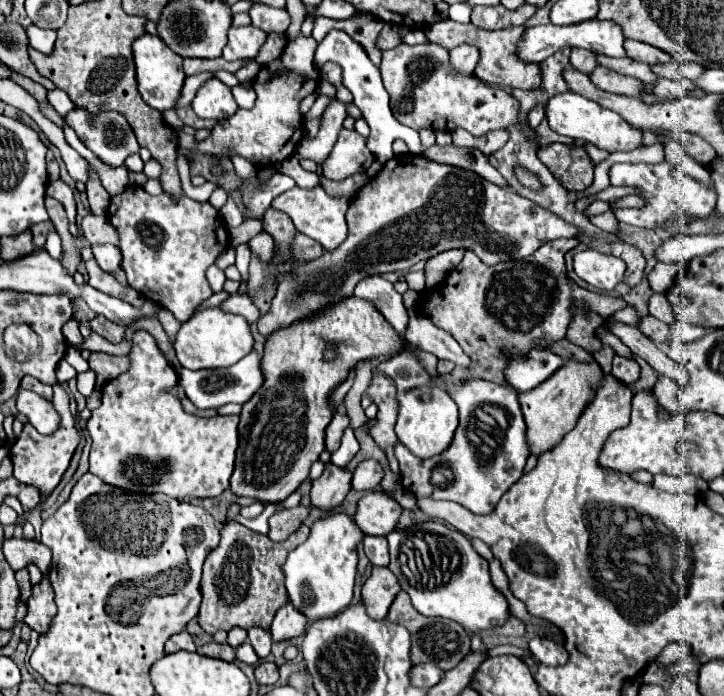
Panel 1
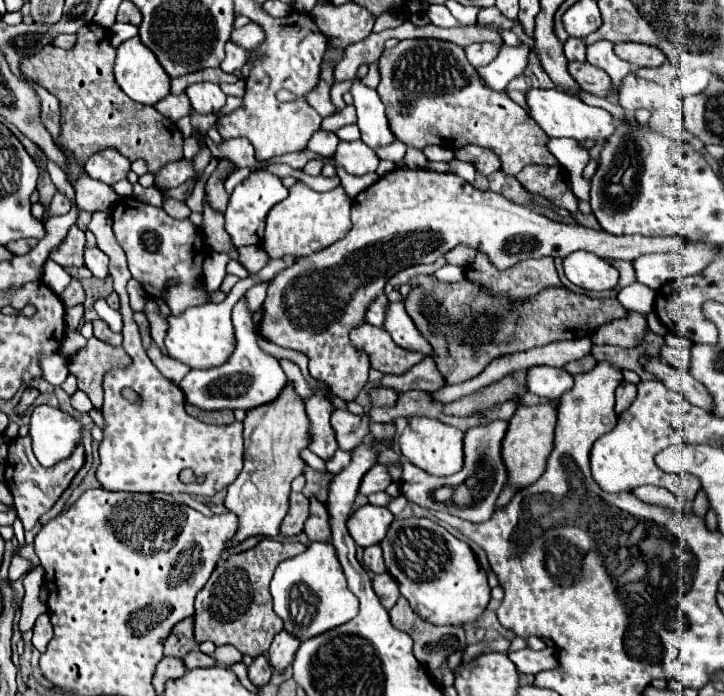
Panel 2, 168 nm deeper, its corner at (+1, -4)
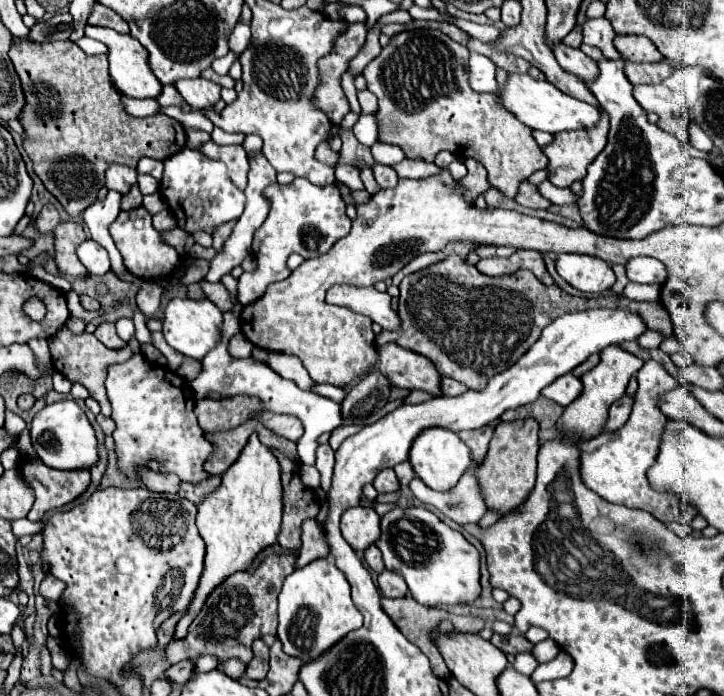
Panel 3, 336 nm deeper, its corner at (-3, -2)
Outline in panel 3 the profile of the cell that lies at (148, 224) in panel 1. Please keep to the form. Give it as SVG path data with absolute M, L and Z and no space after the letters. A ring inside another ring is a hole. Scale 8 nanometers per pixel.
M137 207L137 209L131 209L131 211L121 211L119 217L111 223L109 233L111 233L121 257L123 257L125 267L135 277L153 279L153 281L167 279L167 277L171 277L175 273L175 269L177 269L179 261L181 261L181 255L177 253L177 249L167 245L163 241L161 231L157 231L153 227L151 213L145 207Z

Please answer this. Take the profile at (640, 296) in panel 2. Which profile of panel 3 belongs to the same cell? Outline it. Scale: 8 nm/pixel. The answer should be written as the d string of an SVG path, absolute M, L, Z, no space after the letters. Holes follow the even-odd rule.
M629 283L623 295L631 301L659 301L659 285L641 285Z

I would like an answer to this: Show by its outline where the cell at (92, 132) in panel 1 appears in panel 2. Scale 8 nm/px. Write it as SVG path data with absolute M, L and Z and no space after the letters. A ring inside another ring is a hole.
M105 149L87 161L85 171L91 179L99 179L107 185L113 185L127 177L129 167L129 159L123 159L123 155L117 149Z

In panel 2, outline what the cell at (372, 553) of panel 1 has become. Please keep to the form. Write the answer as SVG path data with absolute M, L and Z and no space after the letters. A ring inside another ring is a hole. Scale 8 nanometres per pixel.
M379 545L367 547L365 553L363 553L363 561L373 573L385 573L385 563L383 563L383 555L381 555L381 547Z

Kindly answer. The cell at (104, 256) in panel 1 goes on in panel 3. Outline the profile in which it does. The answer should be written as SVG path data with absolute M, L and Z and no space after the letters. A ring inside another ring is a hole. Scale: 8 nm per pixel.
M87 239L77 247L77 257L87 267L89 275L105 275L111 269L107 251L93 239Z

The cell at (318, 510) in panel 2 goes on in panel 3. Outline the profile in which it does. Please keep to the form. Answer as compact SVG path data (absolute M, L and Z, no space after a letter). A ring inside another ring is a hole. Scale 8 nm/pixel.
M307 519L303 521L303 545L301 545L301 551L299 551L299 561L297 561L297 567L303 567L315 559L321 559L321 557L327 557L329 555L329 549L327 549L327 541L323 537L323 529L319 527L317 519Z

